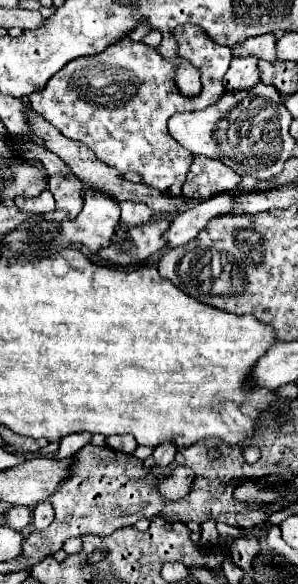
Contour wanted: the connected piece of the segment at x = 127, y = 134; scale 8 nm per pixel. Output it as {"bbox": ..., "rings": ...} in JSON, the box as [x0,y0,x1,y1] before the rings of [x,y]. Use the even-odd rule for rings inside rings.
{"bbox":[30,25,232,197],"rings":[[[182,25],[174,31],[174,39],[178,43],[178,57],[184,61],[190,61],[200,73],[202,79],[202,91],[194,97],[186,97],[180,93],[180,89],[174,83],[174,63],[164,59],[158,49],[146,45],[144,41],[132,41],[128,35],[120,37],[116,43],[112,43],[108,49],[104,49],[98,55],[90,57],[78,57],[70,61],[66,67],[62,67],[44,87],[44,91],[38,91],[32,95],[30,107],[44,117],[50,125],[54,125],[58,131],[62,131],[66,137],[76,139],[84,145],[88,145],[96,157],[114,167],[118,173],[140,173],[142,181],[150,185],[152,189],[158,189],[160,193],[178,197],[182,183],[186,181],[186,173],[192,161],[192,153],[184,149],[178,141],[172,139],[168,133],[168,119],[178,111],[198,111],[214,105],[224,95],[224,83],[222,77],[232,61],[230,47],[214,45],[210,37],[198,27],[198,25]]]}

